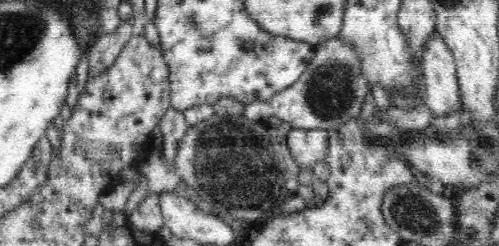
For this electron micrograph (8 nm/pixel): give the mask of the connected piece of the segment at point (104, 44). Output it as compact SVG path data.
M133 18L120 21L117 31L101 33L88 49L88 77L100 75L110 68L131 37L133 37Z

